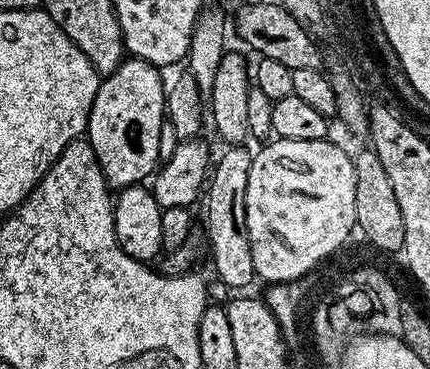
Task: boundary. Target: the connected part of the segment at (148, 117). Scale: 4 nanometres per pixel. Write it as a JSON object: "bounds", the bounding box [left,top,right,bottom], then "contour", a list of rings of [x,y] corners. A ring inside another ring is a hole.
{"bounds":[85,57,167,188],"contour":[[[133,57],[123,58],[122,64],[98,84],[96,101],[92,101],[90,119],[86,123],[85,138],[92,145],[98,163],[102,167],[102,176],[111,188],[132,187],[143,182],[142,178],[153,176],[156,171],[154,162],[159,162],[158,142],[160,127],[166,119],[167,84],[162,84],[163,72],[148,61]]]}

